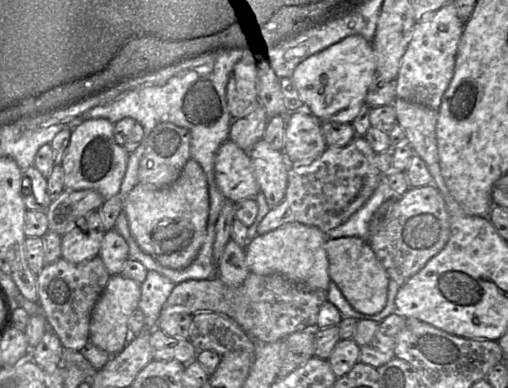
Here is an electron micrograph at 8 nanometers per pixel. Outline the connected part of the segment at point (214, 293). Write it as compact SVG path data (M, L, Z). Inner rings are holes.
M250 273L238 287L224 283L218 276L208 280L186 280L174 286L164 306L180 308L182 312L194 315L198 312L216 312L233 319L258 344L282 341L294 332L316 329L318 313L327 301L327 291L313 290L306 285L291 281L280 274L258 275Z

